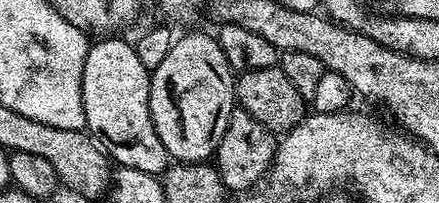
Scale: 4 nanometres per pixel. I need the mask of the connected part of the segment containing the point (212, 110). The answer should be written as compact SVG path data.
M189 33L186 37L178 36L173 42L171 51L167 51L167 56L163 59L163 63L159 63L159 67L151 70L149 79L149 110L151 111L151 119L155 123L155 131L159 135L159 139L163 139L163 147L167 147L170 158L174 162L208 162L210 158L216 154L219 143L223 139L223 131L227 131L227 123L231 119L231 111L235 108L235 74L227 63L227 55L223 55L223 51L219 47L216 36L205 33Z

